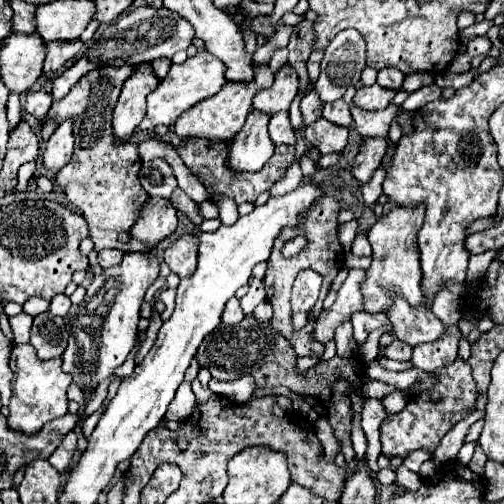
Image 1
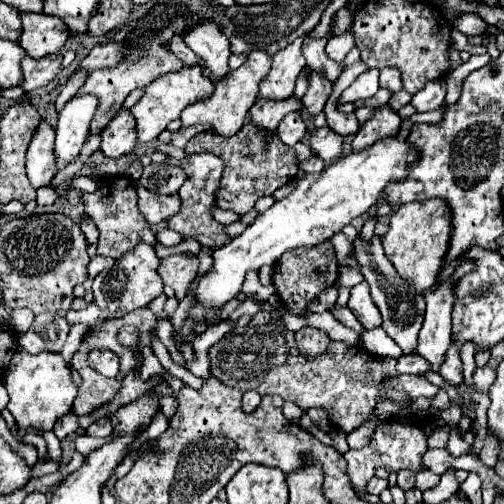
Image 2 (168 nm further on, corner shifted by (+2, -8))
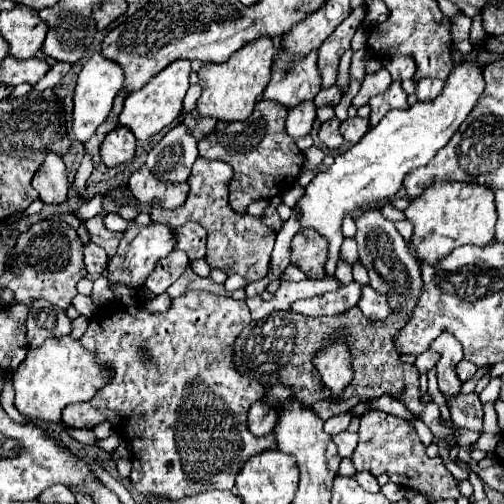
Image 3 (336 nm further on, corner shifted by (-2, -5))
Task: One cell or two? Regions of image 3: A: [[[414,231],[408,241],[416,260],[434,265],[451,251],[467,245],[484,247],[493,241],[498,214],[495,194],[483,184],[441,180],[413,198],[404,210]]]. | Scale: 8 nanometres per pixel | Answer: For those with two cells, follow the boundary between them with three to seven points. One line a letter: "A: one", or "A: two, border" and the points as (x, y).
A: one

